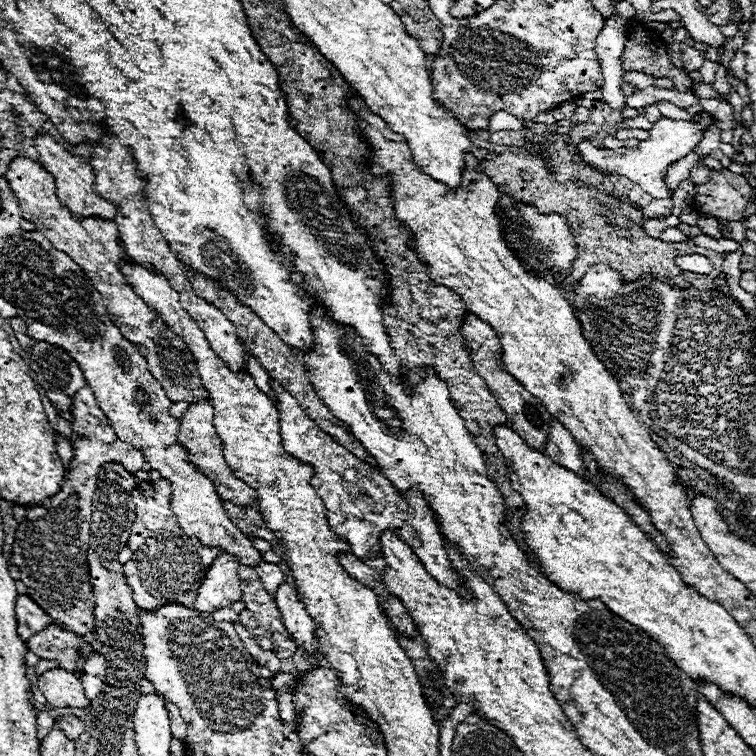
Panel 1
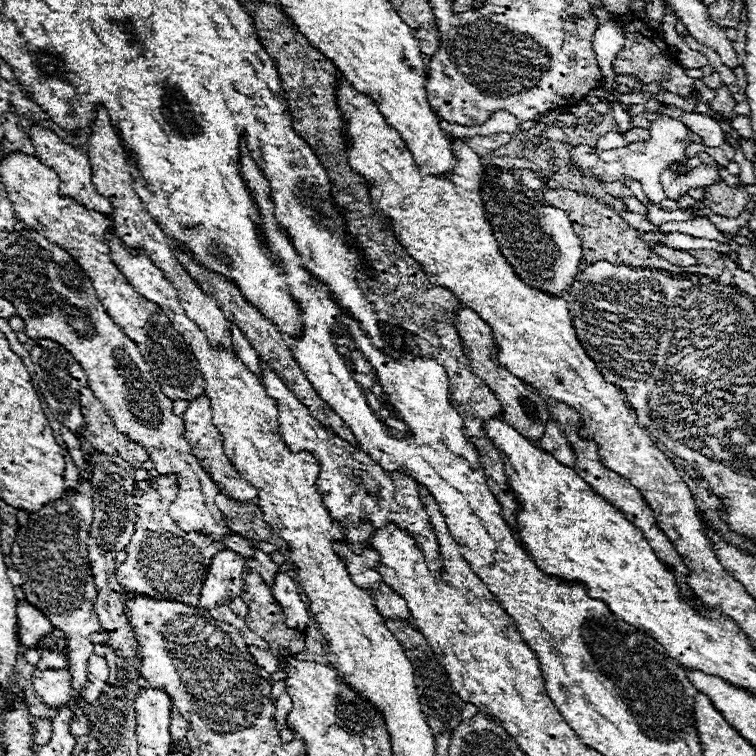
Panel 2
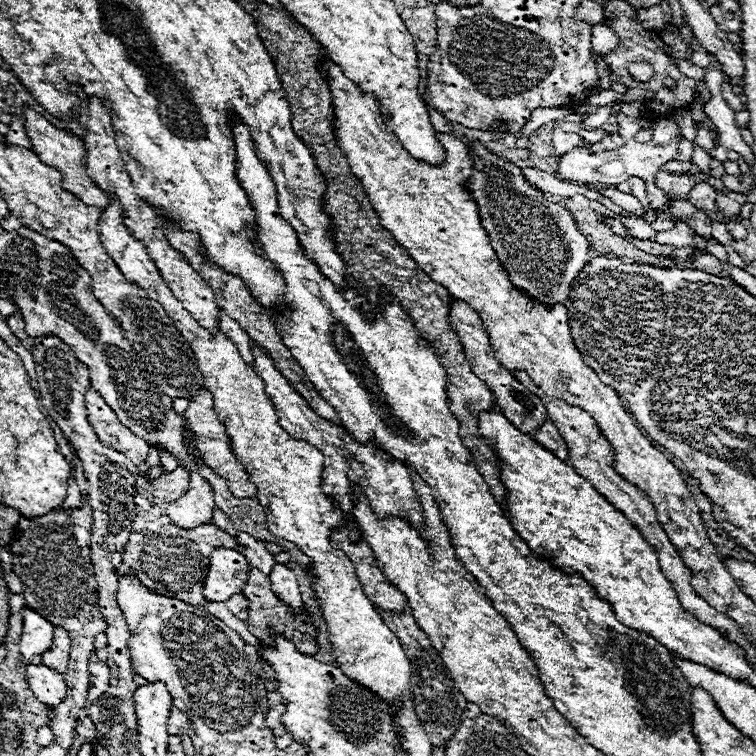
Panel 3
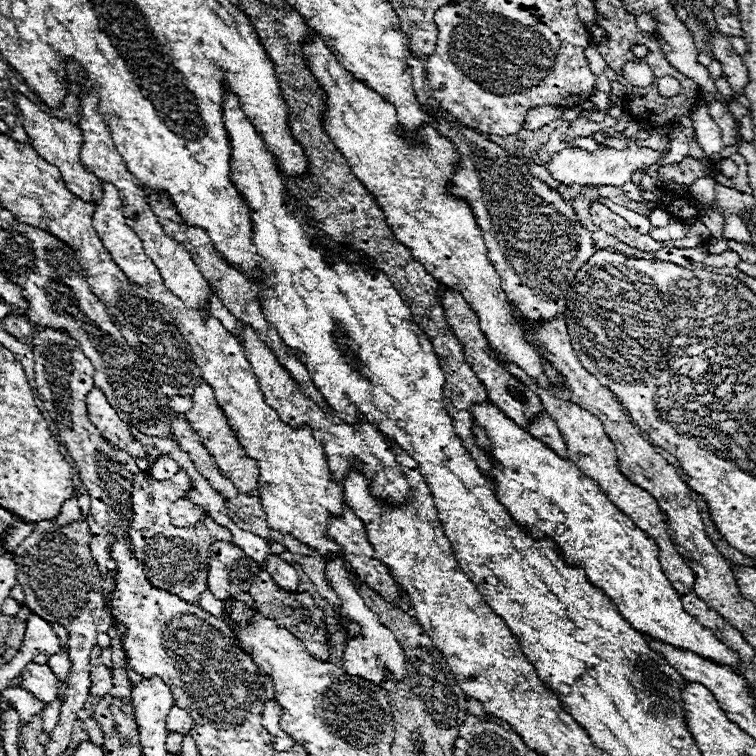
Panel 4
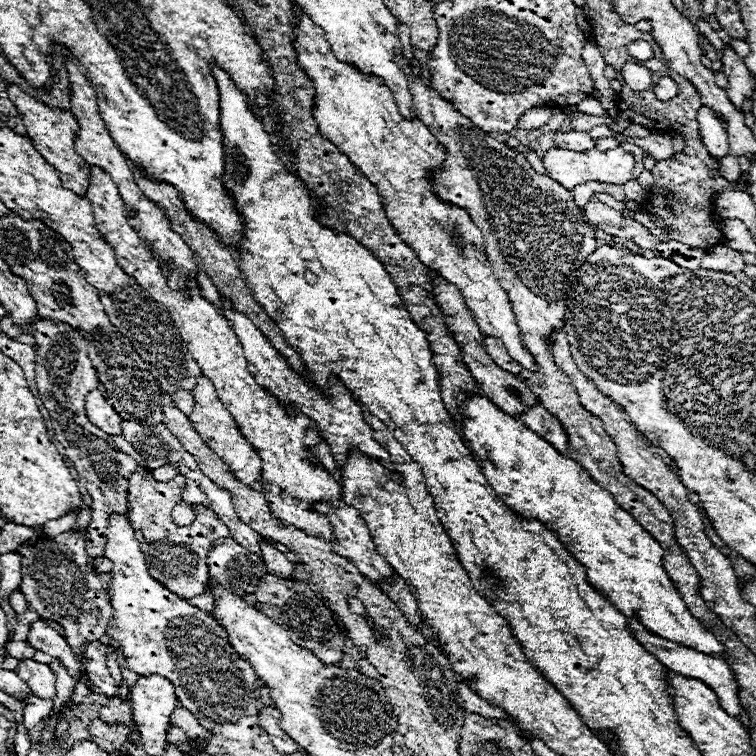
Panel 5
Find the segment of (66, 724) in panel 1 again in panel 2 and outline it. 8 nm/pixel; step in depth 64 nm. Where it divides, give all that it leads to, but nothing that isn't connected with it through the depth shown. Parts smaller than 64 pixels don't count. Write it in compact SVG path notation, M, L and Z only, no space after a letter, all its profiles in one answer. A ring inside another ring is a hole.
M76 716L72 720L72 736L86 736L90 734L90 726L88 726L88 720L84 716Z

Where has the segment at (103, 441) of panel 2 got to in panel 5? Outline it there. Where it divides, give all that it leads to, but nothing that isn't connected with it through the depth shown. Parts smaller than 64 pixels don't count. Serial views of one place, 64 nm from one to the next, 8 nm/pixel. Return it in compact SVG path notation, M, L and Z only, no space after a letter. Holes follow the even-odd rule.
M90 392L90 396L86 396L86 414L90 416L90 422L98 428L102 428L106 434L120 434L122 426L120 426L120 416L114 412L114 408L110 406L110 402L98 392Z

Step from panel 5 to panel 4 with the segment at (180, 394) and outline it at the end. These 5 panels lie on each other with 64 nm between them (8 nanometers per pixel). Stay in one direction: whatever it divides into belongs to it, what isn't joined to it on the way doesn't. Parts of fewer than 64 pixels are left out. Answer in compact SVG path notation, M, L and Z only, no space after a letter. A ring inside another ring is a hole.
M172 396L172 398L170 398L170 408L172 408L174 412L184 414L186 410L192 408L192 398L190 398L190 396Z

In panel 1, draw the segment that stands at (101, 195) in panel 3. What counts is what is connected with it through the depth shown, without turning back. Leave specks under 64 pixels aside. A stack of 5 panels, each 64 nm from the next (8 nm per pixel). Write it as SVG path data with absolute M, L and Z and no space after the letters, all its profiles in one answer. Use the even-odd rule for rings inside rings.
M38 132L36 138L34 138L34 146L38 148L38 154L40 154L40 164L50 172L54 174L56 178L56 194L60 196L60 200L64 202L64 206L70 208L70 212L74 216L102 216L106 220L112 220L116 216L116 208L114 204L110 204L108 200L100 198L96 192L94 192L94 172L92 172L92 166L86 164L80 156L72 156L66 148L62 148L54 136L50 134L44 134L44 132Z

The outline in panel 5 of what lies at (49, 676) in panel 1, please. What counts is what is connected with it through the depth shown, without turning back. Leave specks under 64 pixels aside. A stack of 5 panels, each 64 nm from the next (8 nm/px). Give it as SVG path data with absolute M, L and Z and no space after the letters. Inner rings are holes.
M22 660L16 668L18 676L32 688L38 698L54 698L56 696L56 676L48 668L48 664L40 664L36 660Z

